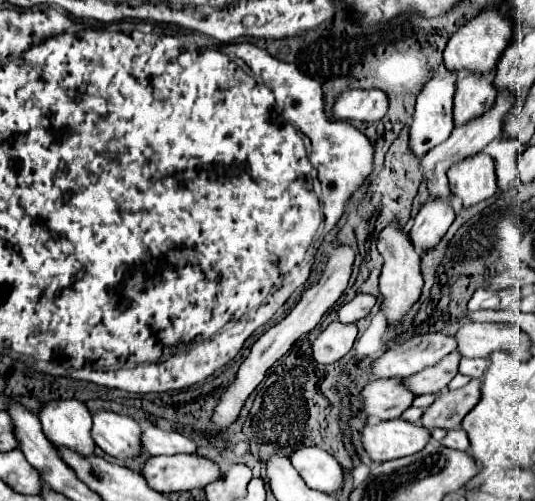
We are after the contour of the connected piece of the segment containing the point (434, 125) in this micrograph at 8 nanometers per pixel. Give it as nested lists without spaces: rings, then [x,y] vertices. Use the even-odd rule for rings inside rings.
[[[444,67],[438,69],[438,75],[428,81],[428,85],[422,89],[422,93],[416,99],[416,111],[410,123],[410,151],[414,157],[424,157],[430,149],[440,145],[446,137],[450,137],[452,125],[452,99],[454,99],[454,87],[456,87],[456,75],[452,71],[446,71]]]

